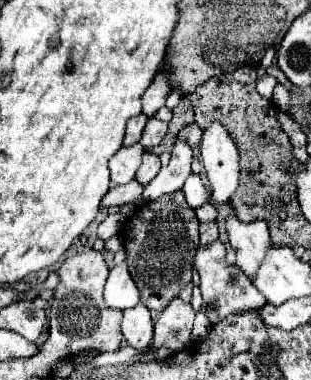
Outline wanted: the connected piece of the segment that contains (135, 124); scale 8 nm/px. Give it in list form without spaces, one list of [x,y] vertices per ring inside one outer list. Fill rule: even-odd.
[[[143,113],[127,121],[127,135],[125,135],[125,143],[123,143],[125,147],[139,143],[139,139],[141,139],[141,133],[143,133],[143,127],[145,127],[145,123],[147,123],[147,117],[145,117]]]

